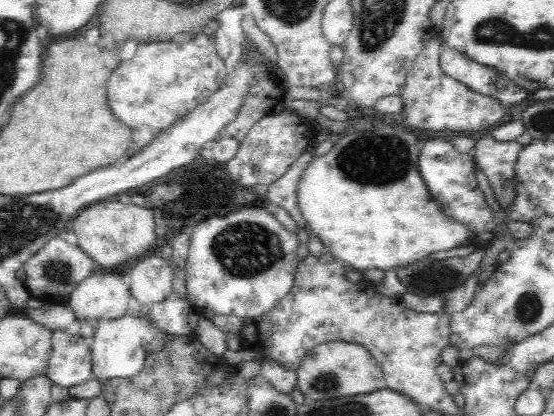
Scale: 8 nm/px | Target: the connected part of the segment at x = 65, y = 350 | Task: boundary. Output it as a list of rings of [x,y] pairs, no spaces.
[[[65,331],[52,333],[52,355],[44,375],[52,385],[70,389],[92,377],[90,347]]]

